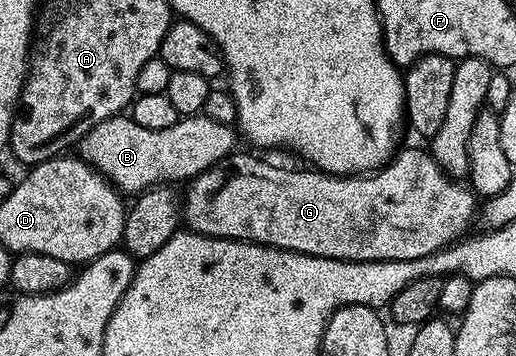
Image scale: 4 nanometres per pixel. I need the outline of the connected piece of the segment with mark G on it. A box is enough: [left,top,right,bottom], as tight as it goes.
[183,147,479,263]

